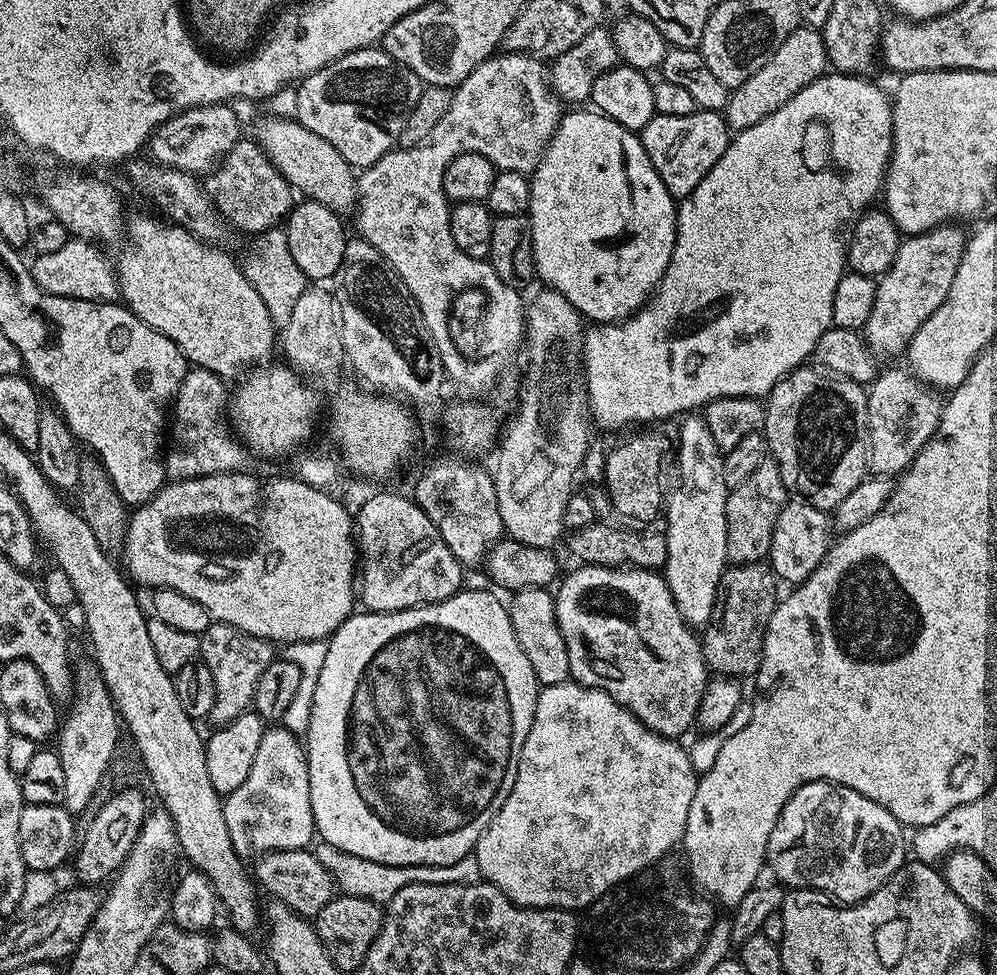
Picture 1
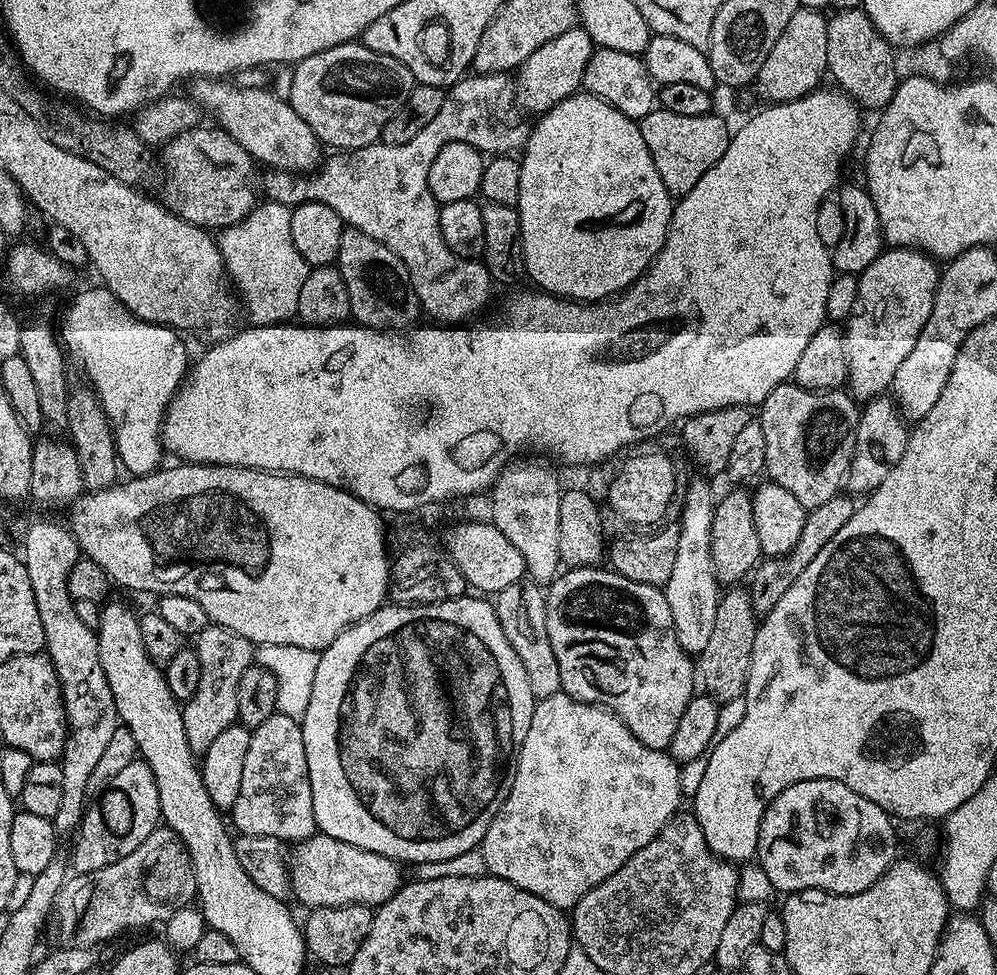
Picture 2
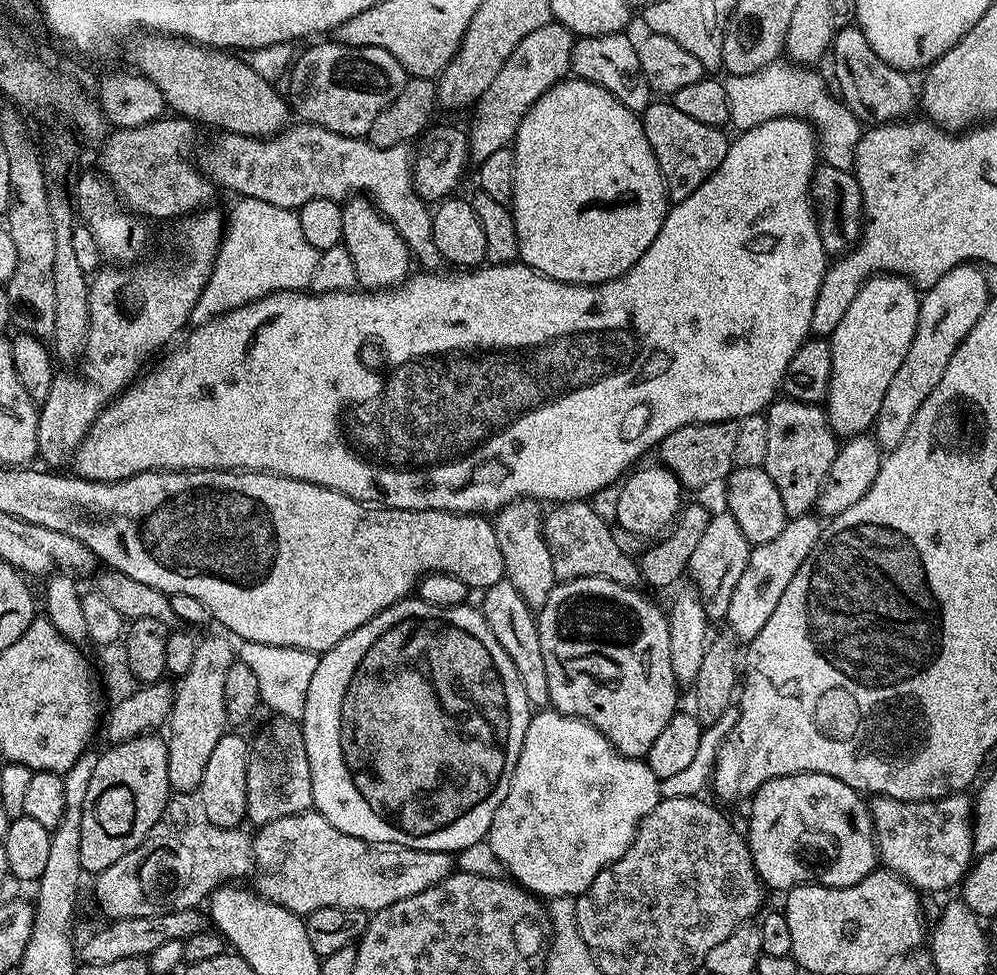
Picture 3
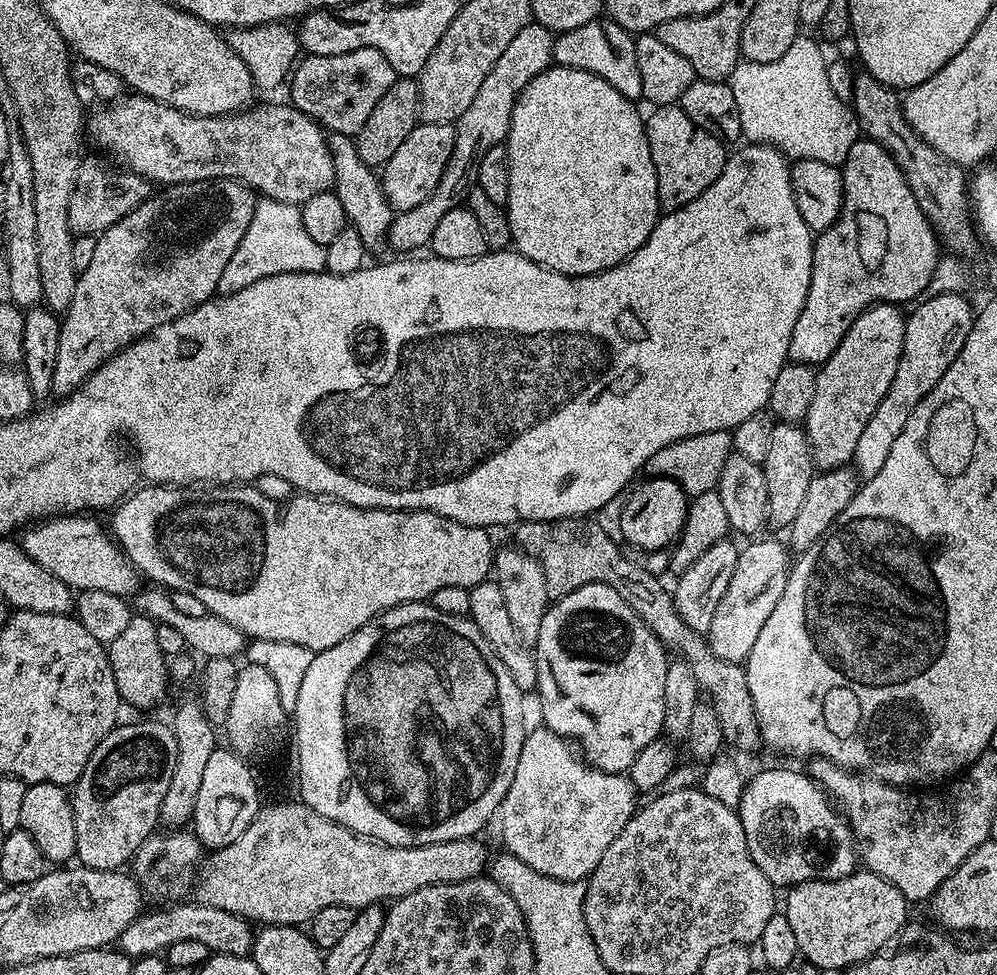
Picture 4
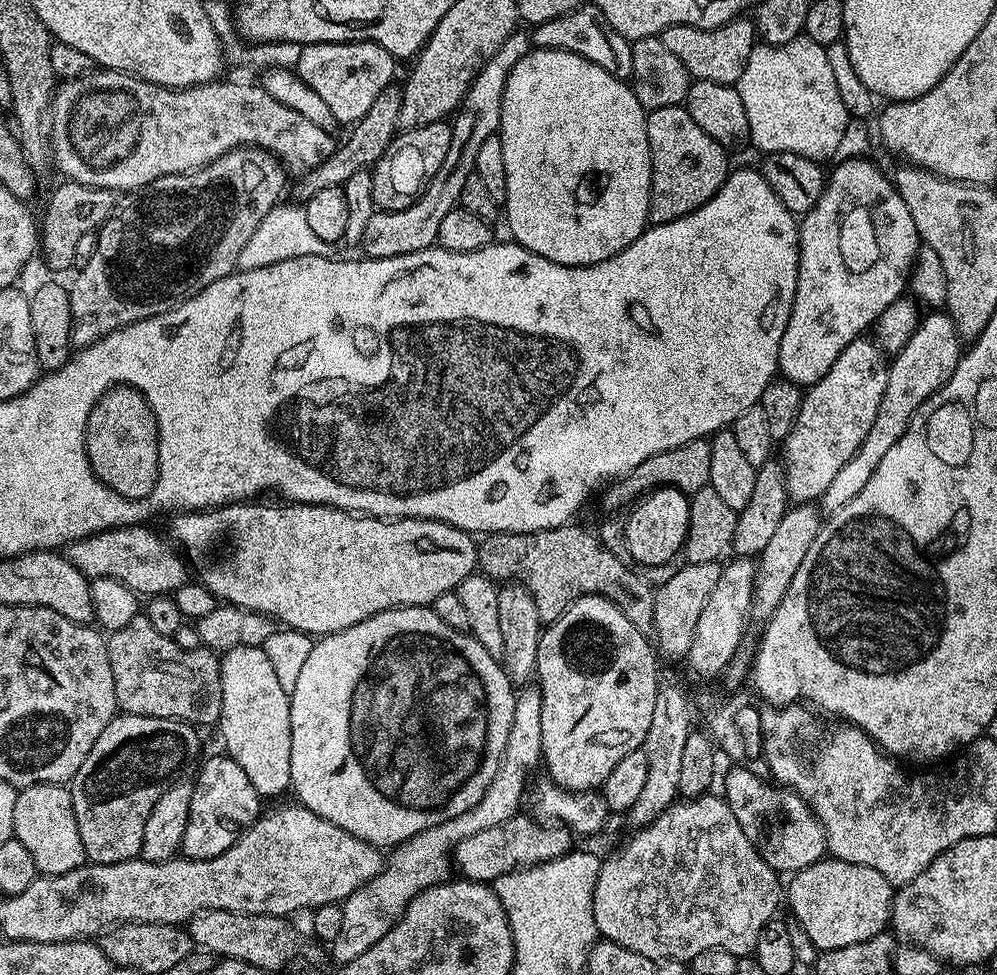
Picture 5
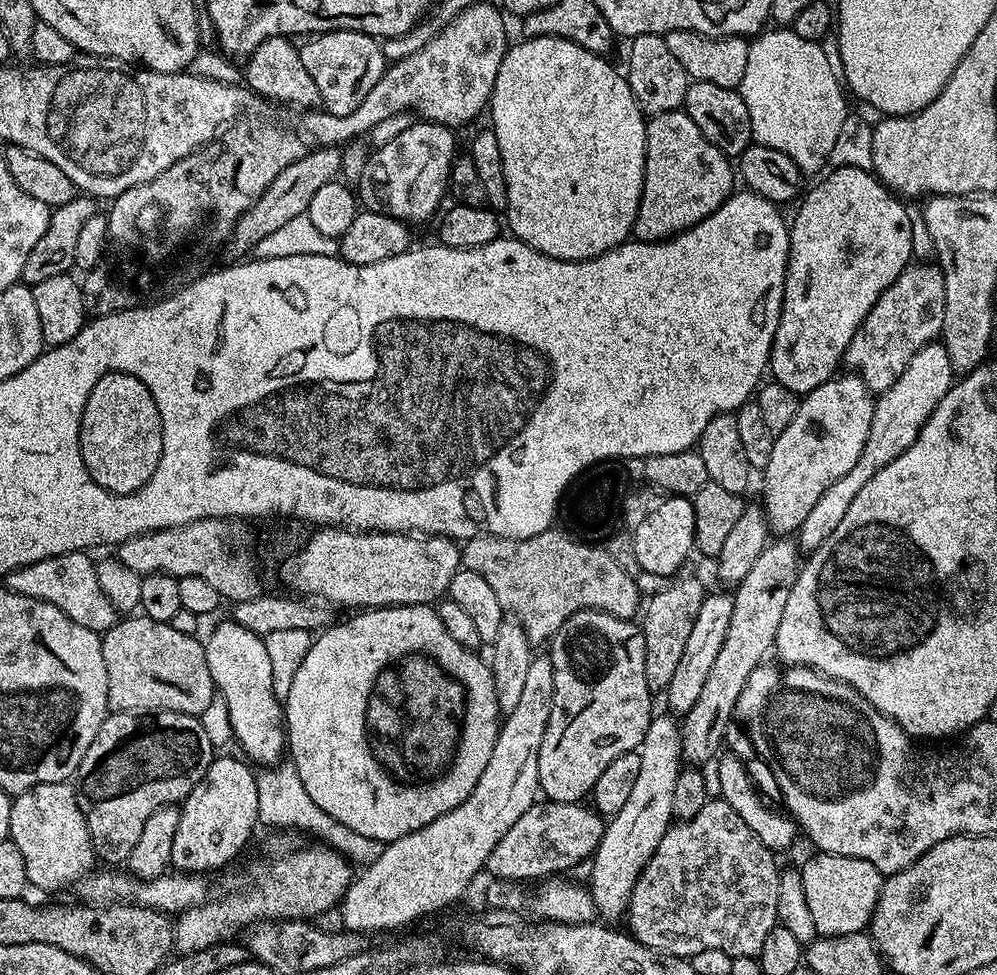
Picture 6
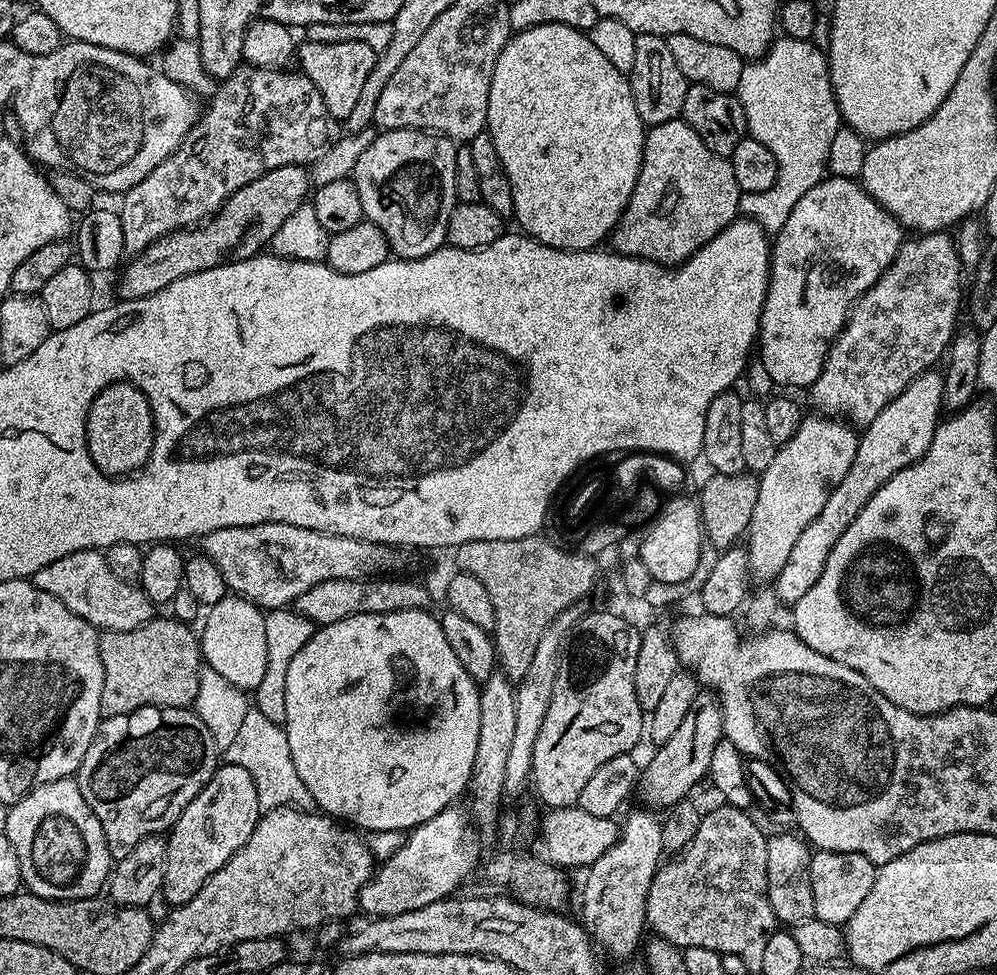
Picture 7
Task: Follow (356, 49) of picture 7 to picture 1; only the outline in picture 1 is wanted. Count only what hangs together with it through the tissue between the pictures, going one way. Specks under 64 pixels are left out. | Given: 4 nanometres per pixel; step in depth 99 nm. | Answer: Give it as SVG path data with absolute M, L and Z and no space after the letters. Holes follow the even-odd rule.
M373 46L354 50L314 70L299 81L297 88L300 89L296 92L295 119L306 126L306 130L314 130L318 138L326 138L326 142L330 142L330 146L334 146L353 169L363 170L399 145L402 126L406 126L406 118L410 118L410 110L414 110L418 102L422 82L405 64L386 55L383 47Z

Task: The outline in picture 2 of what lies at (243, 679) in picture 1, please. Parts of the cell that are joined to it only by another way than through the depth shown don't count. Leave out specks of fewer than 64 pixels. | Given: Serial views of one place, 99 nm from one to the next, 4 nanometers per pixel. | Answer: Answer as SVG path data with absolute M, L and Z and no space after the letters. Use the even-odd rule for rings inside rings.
M209 623L200 636L195 637L194 647L198 654L198 662L202 662L202 682L198 682L198 690L194 690L194 698L183 705L184 725L186 726L186 742L190 742L190 750L203 754L230 725L238 720L238 686L242 682L242 674L254 663L254 645L251 640L242 638L242 634L234 634L221 624Z

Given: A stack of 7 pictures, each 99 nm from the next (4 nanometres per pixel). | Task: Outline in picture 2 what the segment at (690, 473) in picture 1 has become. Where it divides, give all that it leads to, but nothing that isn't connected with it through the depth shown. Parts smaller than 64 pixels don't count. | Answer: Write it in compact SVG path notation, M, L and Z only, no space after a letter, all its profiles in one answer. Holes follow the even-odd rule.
M701 479L692 480L688 484L684 509L678 517L678 559L674 562L670 578L662 586L666 602L670 602L670 618L674 618L674 634L678 638L678 646L682 646L682 650L690 654L699 654L706 650L706 642L710 639L714 627L714 614L718 614L718 602L722 595L712 561L711 530L716 500L708 489L708 480Z

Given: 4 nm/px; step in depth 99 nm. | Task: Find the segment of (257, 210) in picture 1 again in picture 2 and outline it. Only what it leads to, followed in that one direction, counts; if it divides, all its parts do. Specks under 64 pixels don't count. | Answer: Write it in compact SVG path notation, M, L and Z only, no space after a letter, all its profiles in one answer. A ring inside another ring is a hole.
M197 126L163 145L158 160L164 163L164 181L158 199L165 208L199 228L223 230L242 222L258 204L252 185L252 156L219 126Z

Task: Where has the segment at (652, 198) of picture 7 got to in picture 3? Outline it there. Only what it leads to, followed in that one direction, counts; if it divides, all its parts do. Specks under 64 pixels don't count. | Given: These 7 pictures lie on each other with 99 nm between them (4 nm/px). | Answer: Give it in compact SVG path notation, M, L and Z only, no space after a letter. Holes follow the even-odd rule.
M653 102L642 114L644 133L658 158L660 173L664 179L664 189L668 192L669 201L685 200L722 166L722 158L726 158L726 150L730 136L724 128L706 126L697 122L687 114L682 114L671 102Z

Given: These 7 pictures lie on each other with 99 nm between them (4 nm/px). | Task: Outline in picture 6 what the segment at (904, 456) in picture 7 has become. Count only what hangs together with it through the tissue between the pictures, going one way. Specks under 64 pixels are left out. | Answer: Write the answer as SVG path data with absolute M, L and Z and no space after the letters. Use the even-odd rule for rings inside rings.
M933 342L922 346L922 350L918 350L918 354L910 358L910 366L906 366L906 370L898 374L898 382L894 382L894 386L875 397L874 418L870 418L870 434L866 434L866 446L862 446L862 454L858 462L854 462L854 467L845 476L838 478L838 482L834 482L834 486L830 486L830 490L826 490L826 494L818 498L810 514L806 514L798 530L801 553L811 554L818 546L822 546L822 542L826 542L830 534L834 534L838 522L842 522L846 510L850 510L850 502L854 502L854 498L862 491L862 486L866 486L866 482L870 482L870 478L874 478L878 470L890 466L890 462L894 462L894 458L898 458L902 450L910 450L910 446L914 446L922 426L926 426L930 414L934 414L934 406L938 406L942 398L946 398L953 383L950 354L946 354L943 343Z

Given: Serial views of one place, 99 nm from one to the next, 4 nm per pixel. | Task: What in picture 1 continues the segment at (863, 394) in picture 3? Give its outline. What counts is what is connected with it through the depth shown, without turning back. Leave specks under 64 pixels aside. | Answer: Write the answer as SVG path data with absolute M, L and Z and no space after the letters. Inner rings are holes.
M941 226L901 239L890 270L876 280L874 306L862 329L864 343L873 357L896 356L899 352L901 355L914 338L918 326L922 326L922 322L946 302L966 243L966 232L960 228L963 227Z

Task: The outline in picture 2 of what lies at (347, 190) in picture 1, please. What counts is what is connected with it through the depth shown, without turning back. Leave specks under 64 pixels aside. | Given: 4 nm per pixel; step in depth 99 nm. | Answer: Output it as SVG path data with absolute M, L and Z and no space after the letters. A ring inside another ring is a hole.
M196 78L191 81L192 92L191 99L200 105L205 113L208 112L213 116L215 123L226 134L230 134L230 138L234 138L234 142L238 142L238 146L242 146L242 150L246 150L252 156L253 161L260 160L272 170L281 172L294 172L297 174L307 173L309 170L315 169L321 163L322 145L317 140L314 130L310 130L310 126L306 126L306 122L302 122L302 118L283 95L275 96L272 92L267 92L267 87L245 88L239 83L233 82L228 78Z

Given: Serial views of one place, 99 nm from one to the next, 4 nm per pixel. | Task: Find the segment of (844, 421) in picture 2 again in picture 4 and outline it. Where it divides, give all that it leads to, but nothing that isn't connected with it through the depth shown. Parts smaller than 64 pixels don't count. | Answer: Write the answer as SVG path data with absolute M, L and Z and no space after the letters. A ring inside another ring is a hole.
M773 423L770 434L770 450L766 453L766 462L762 466L766 478L766 498L768 499L767 527L786 530L798 515L802 507L802 498L806 498L806 486L810 486L814 475L812 447L808 445L808 435L803 427L794 424Z

